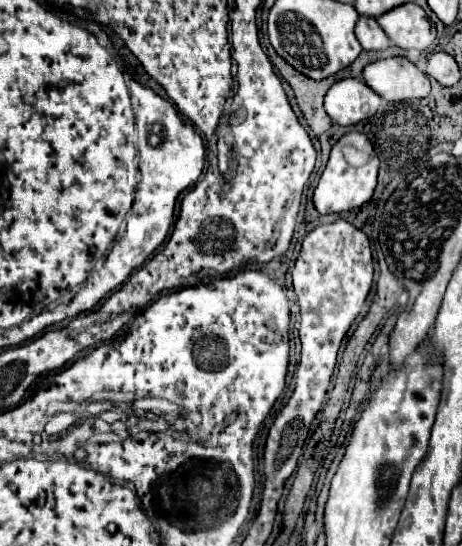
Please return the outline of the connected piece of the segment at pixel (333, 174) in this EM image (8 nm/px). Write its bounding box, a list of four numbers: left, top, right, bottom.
[314,132,378,214]

